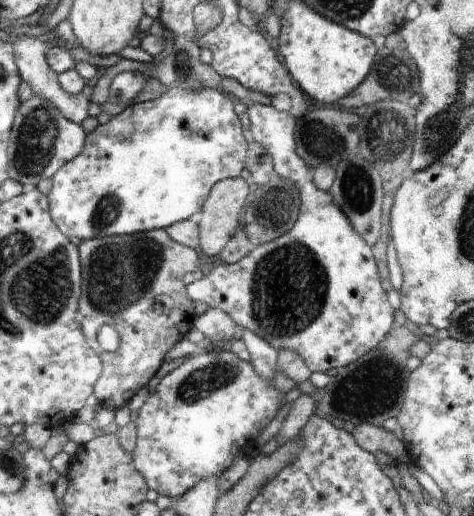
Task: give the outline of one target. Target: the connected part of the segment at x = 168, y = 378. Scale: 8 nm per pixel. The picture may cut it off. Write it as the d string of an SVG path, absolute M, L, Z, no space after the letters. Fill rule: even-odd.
M229 349L202 350L162 377L140 407L134 422L137 431L137 444L132 453L134 467L144 476L150 489L175 500L203 479L218 479L234 463L242 443L260 437L282 403L284 394L276 389L272 379L258 375L252 362L241 360Z

